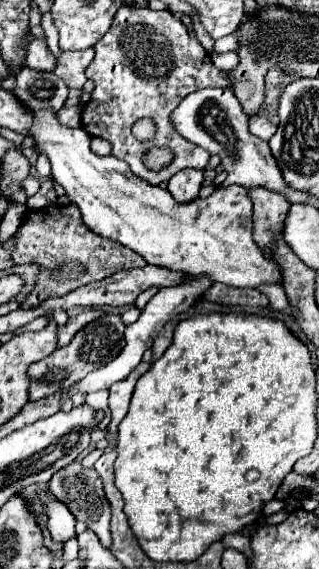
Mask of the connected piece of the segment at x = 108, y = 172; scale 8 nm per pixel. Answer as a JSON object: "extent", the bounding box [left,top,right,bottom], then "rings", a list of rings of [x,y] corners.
{"extent":[30,111,282,289],"rings":[[[36,111],[34,115],[38,119],[30,135],[38,143],[38,149],[50,157],[54,181],[60,183],[70,201],[80,207],[82,219],[92,231],[130,247],[150,265],[188,275],[208,275],[212,281],[230,287],[244,289],[278,285],[282,281],[278,263],[252,239],[252,203],[246,187],[216,187],[206,199],[198,197],[192,203],[174,203],[168,189],[142,183],[122,159],[96,155],[90,149],[90,135],[86,135],[84,127],[70,129],[60,125],[54,119],[54,111]]]}

